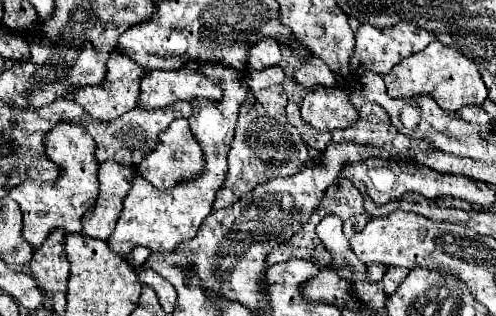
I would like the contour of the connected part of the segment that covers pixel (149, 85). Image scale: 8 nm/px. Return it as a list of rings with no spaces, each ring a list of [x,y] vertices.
[[[185,66],[175,72],[151,70],[141,82],[139,106],[143,108],[163,108],[177,100],[211,98],[219,102],[223,98],[223,88],[219,82],[211,82],[199,68]]]

